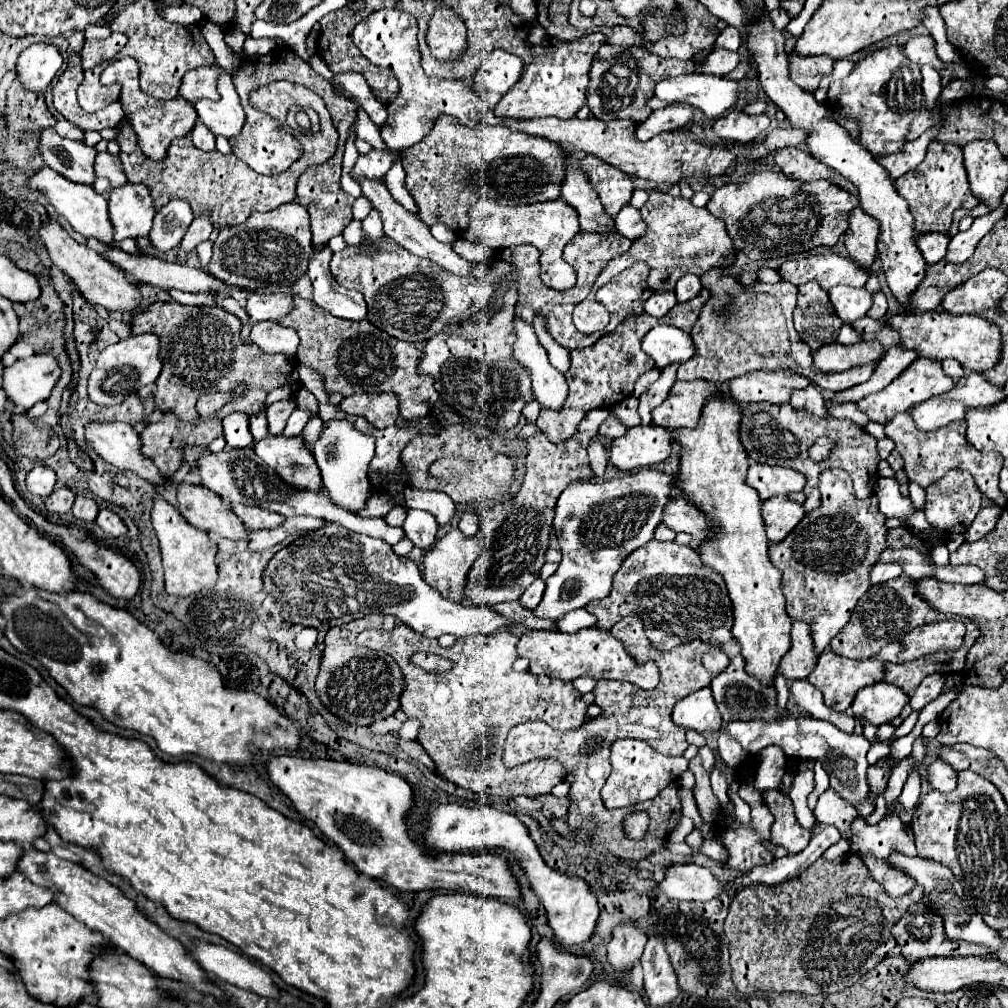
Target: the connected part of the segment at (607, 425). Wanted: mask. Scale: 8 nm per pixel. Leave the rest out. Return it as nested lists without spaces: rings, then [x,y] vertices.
[[[609,416],[609,418],[601,424],[601,430],[597,430],[597,436],[615,440],[615,438],[619,438],[619,436],[625,434],[625,432],[627,432],[627,428],[625,428],[615,416]]]

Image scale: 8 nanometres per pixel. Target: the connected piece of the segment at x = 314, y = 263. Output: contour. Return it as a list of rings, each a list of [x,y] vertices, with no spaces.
[[[325,246],[321,250],[315,250],[309,260],[307,274],[315,288],[313,300],[317,306],[325,308],[329,314],[333,314],[337,318],[363,320],[367,316],[367,306],[365,306],[363,294],[337,284],[337,280],[331,276],[331,270],[329,270],[331,254],[333,252]]]

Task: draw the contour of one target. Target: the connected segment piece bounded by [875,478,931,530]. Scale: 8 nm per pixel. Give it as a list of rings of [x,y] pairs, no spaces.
[[[879,478],[875,486],[875,494],[879,500],[879,510],[885,518],[905,520],[909,526],[919,530],[929,530],[929,522],[925,520],[923,510],[915,508],[909,496],[899,492],[899,484],[895,478]]]

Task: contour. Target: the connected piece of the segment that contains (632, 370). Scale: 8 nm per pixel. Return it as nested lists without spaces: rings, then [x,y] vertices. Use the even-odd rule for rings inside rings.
[[[703,290],[701,294],[697,294],[697,298],[691,298],[689,302],[679,302],[675,304],[665,316],[655,318],[649,316],[647,312],[643,314],[635,314],[633,318],[625,318],[625,322],[621,322],[611,334],[603,334],[591,348],[583,348],[583,350],[571,350],[571,366],[567,370],[567,384],[569,384],[569,394],[567,400],[563,404],[561,410],[545,410],[541,408],[539,418],[537,418],[537,428],[547,434],[547,438],[551,442],[565,442],[569,438],[573,438],[573,434],[577,432],[579,422],[583,420],[583,416],[589,410],[595,408],[607,408],[617,404],[619,400],[625,400],[627,396],[631,396],[635,380],[645,374],[647,370],[651,370],[655,366],[655,362],[641,350],[641,338],[657,324],[671,324],[677,326],[679,330],[691,332],[693,322],[699,316],[701,306],[705,304],[705,300],[709,298],[707,290]]]

